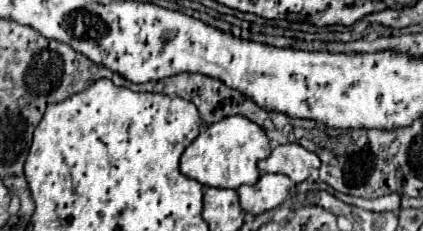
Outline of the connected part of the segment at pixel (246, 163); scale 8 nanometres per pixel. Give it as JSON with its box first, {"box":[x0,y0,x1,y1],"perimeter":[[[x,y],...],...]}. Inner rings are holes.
{"box":[180,116,272,188],"perimeter":[[[228,116],[220,122],[208,126],[200,136],[184,150],[180,158],[180,172],[192,180],[198,180],[202,186],[216,188],[240,188],[242,184],[256,184],[260,178],[258,160],[268,158],[272,152],[268,136],[260,126],[244,116]]]}

